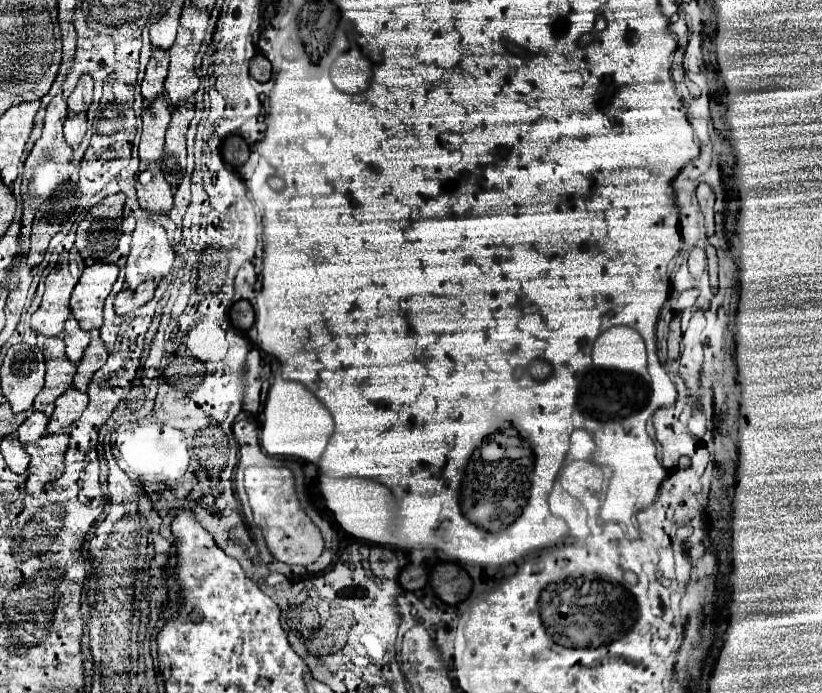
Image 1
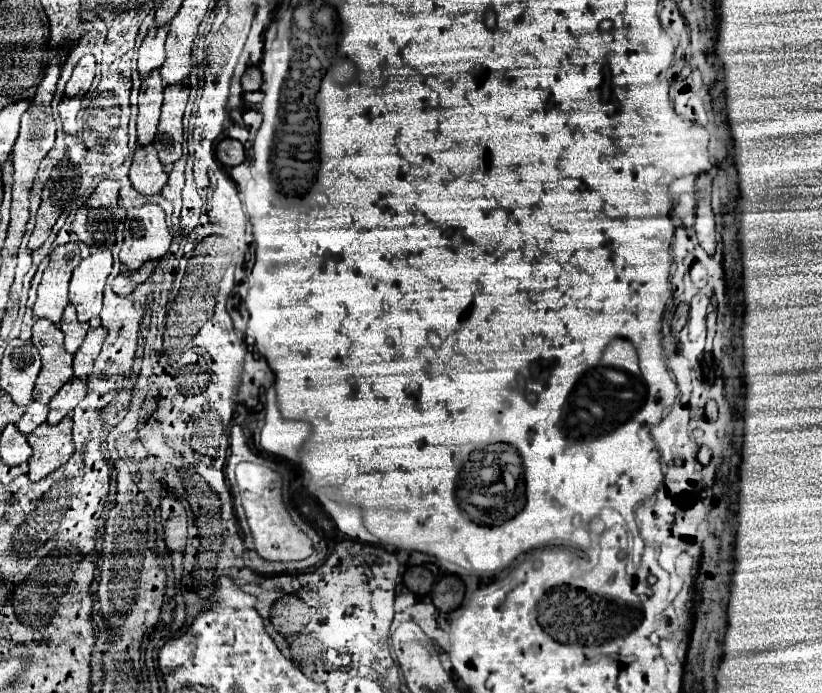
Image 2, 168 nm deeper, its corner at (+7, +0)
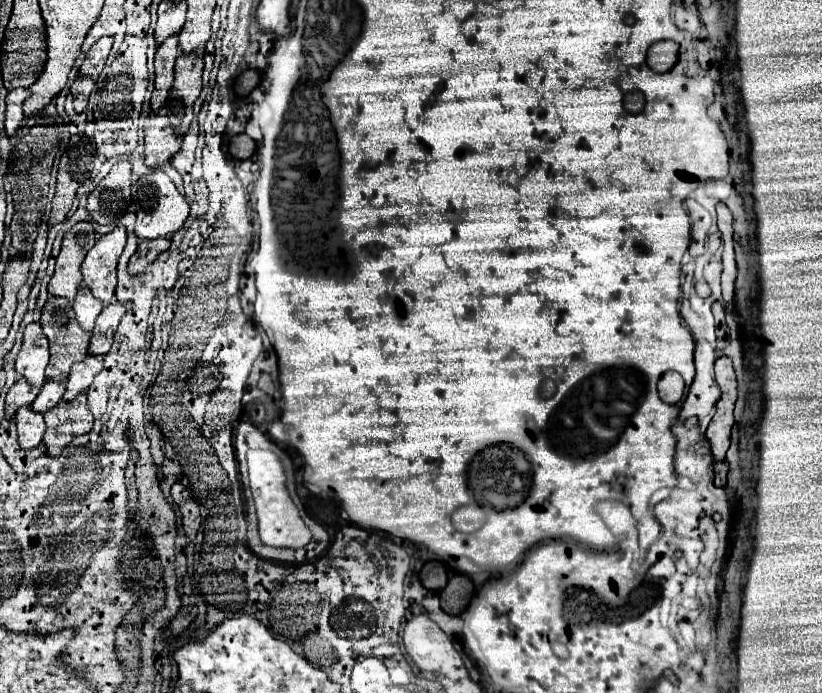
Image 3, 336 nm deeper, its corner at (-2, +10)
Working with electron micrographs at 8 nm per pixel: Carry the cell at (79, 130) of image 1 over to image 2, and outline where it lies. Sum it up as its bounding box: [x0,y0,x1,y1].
[58,98,80,134]

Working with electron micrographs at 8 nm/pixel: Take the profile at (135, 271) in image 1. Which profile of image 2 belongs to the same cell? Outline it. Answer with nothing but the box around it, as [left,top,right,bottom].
[120,202,172,270]

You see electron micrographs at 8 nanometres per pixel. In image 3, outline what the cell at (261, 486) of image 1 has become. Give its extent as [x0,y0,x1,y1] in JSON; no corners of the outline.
[247,450,311,548]

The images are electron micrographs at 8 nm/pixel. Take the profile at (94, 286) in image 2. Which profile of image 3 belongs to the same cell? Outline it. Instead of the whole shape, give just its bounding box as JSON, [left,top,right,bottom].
[81,226,125,304]

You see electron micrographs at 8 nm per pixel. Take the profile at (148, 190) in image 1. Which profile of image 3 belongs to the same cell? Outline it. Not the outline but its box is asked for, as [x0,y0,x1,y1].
[145,138,181,168]

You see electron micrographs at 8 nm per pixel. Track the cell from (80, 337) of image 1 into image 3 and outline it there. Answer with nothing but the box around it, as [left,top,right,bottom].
[73,284,103,332]

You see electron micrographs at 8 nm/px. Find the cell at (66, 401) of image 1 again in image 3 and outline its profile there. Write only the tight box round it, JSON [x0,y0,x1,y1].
[63,356,103,402]

